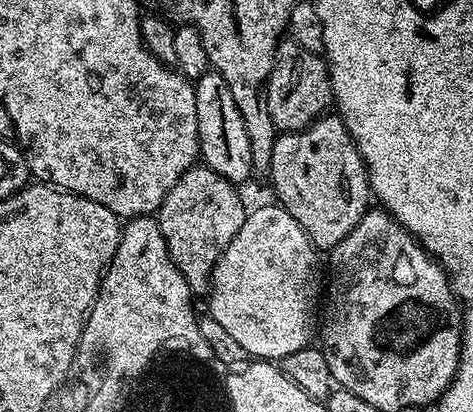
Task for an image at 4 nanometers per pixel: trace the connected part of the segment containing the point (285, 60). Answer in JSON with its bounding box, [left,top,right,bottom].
[265,39,331,133]

